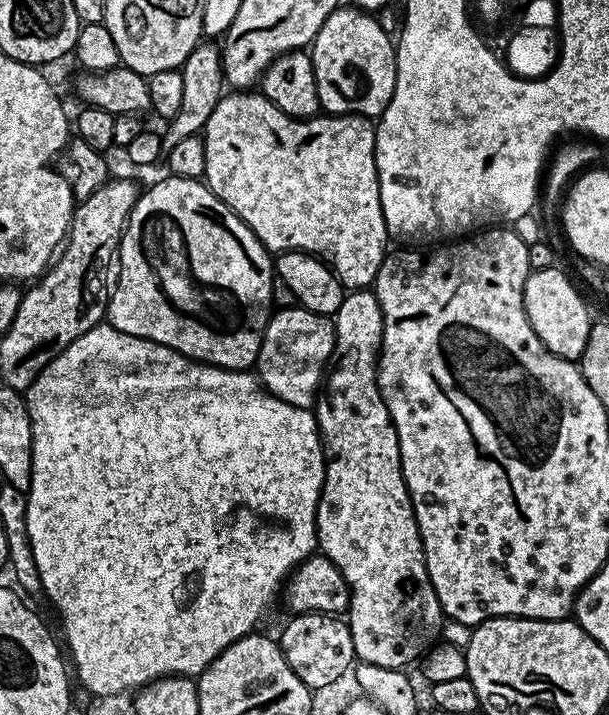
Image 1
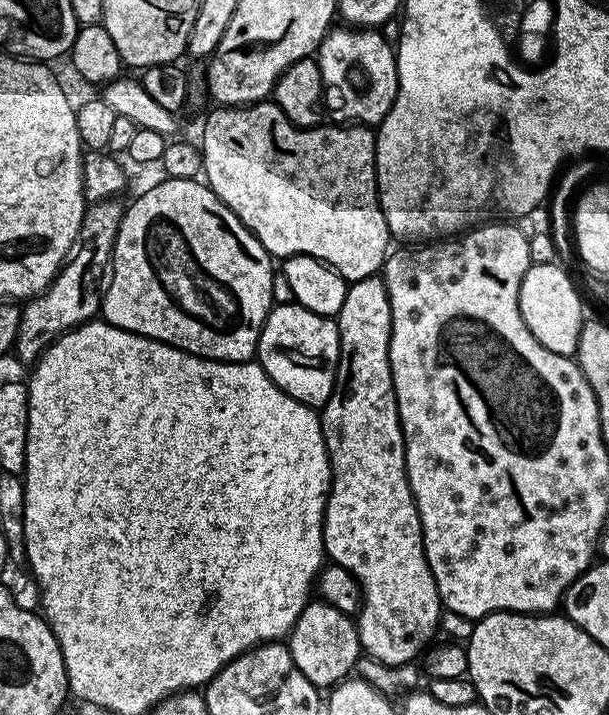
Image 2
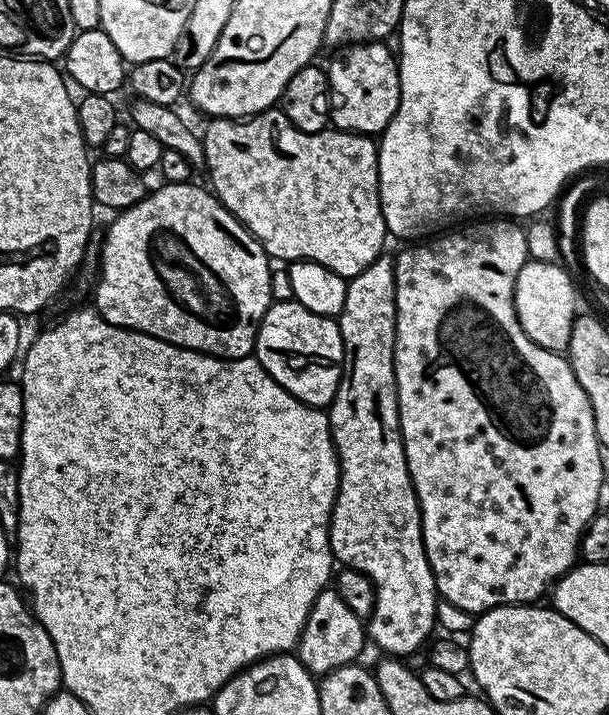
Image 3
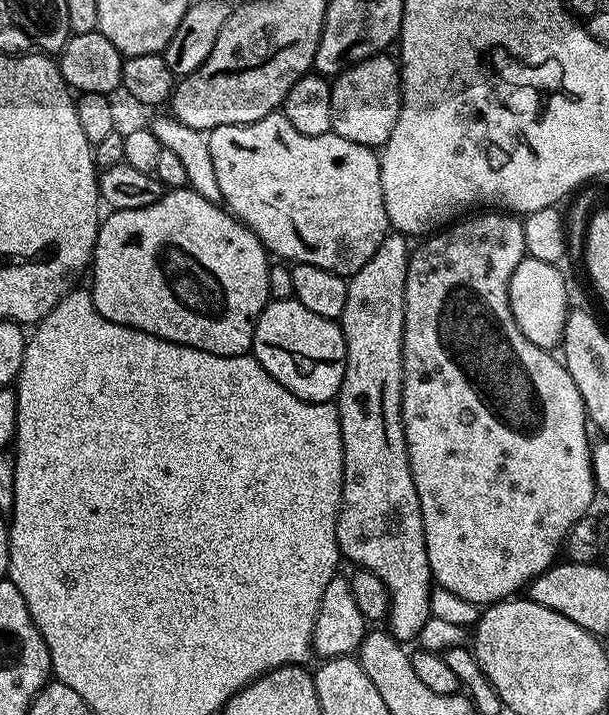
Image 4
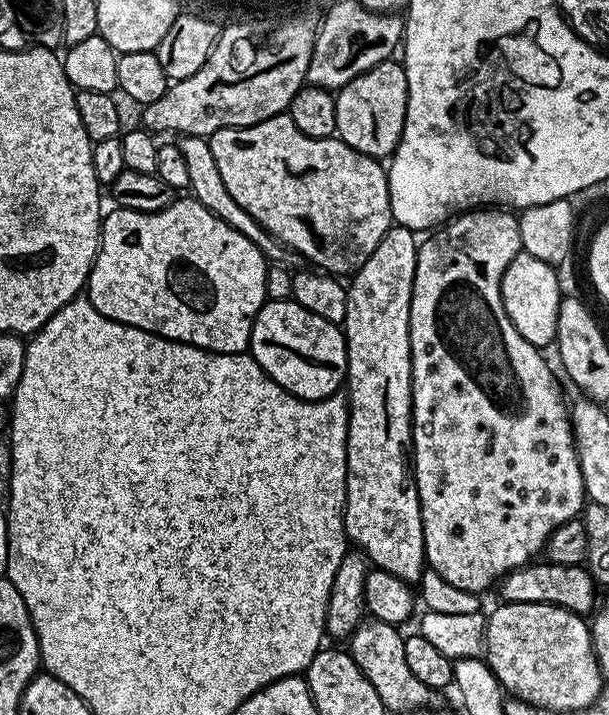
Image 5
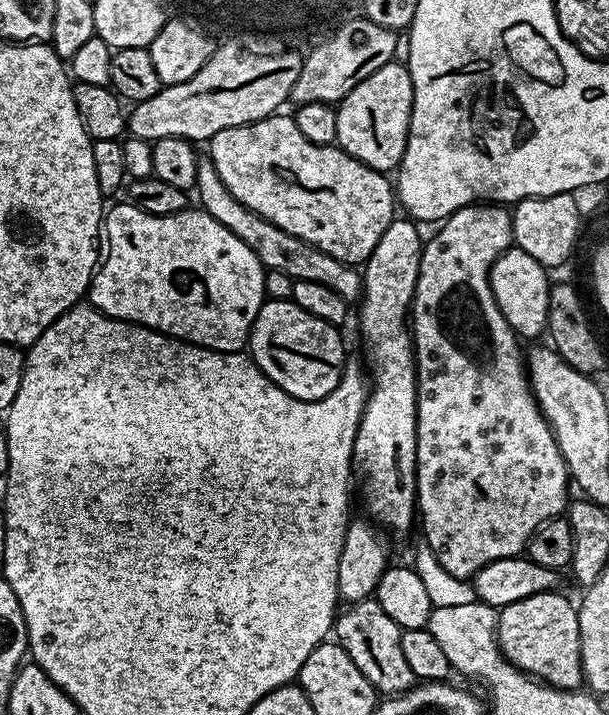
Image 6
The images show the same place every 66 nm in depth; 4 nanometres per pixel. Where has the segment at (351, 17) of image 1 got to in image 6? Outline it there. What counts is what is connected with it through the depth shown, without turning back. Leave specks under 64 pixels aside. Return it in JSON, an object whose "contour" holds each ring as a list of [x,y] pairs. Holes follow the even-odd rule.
{"contour":[[[393,62],[374,70],[370,78],[358,82],[336,108],[338,134],[336,144],[346,154],[385,174],[399,169],[412,117],[412,79],[403,63]]]}

